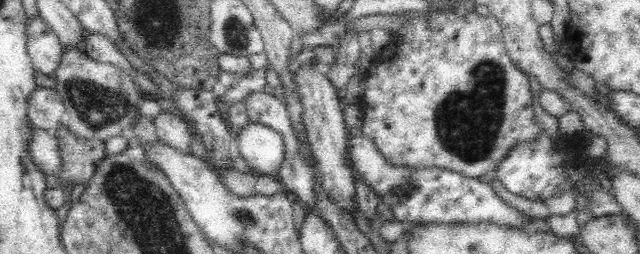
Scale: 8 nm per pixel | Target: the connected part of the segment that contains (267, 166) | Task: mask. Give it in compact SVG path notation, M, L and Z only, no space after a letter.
M250 122L234 137L239 154L257 174L277 176L284 157L283 137L269 126Z

